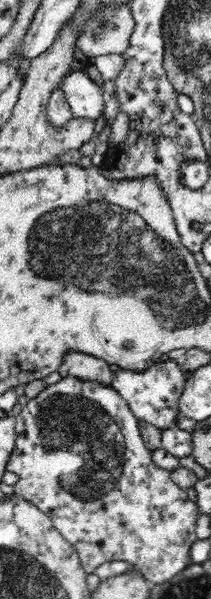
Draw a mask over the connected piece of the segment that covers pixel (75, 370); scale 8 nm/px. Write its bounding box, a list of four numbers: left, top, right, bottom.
[58,352,113,386]

